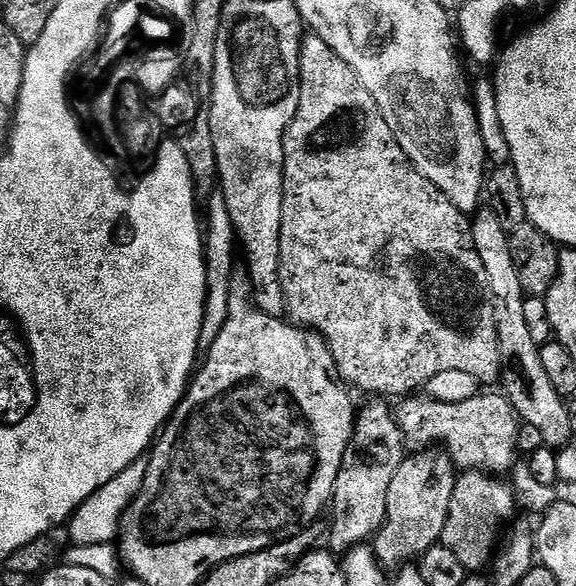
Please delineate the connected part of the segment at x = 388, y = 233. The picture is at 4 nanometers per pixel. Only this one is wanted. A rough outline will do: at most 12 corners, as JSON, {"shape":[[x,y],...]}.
{"shape":[[312,33],[281,284],[341,378],[501,378],[466,212]]}

